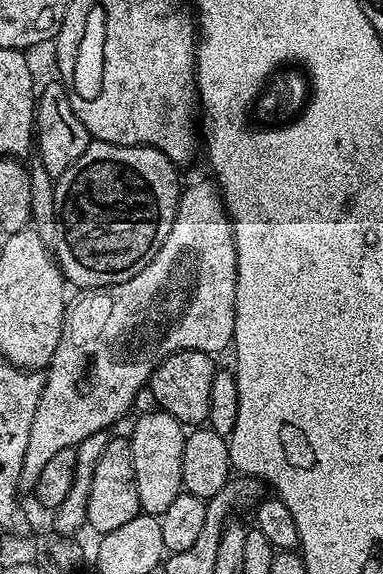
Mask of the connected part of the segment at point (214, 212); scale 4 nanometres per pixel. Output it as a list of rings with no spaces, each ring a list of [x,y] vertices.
[[[213,180],[198,181],[181,190],[178,199],[178,210],[172,219],[172,231],[168,231],[168,239],[156,251],[152,263],[140,271],[140,275],[132,275],[132,279],[124,279],[124,283],[116,283],[108,287],[96,287],[95,289],[83,289],[77,294],[78,298],[71,300],[66,307],[66,318],[60,331],[60,343],[56,343],[56,351],[52,355],[48,368],[44,373],[46,386],[40,395],[40,403],[36,407],[36,415],[32,418],[32,431],[28,435],[28,447],[24,447],[24,467],[20,467],[19,490],[33,491],[36,487],[36,479],[40,479],[40,471],[50,462],[56,451],[64,451],[77,447],[81,441],[88,439],[88,435],[107,432],[126,412],[131,412],[134,397],[141,389],[147,388],[151,375],[156,367],[167,357],[169,353],[180,351],[200,351],[218,355],[221,349],[229,350],[234,340],[234,324],[236,323],[236,267],[238,256],[236,255],[236,243],[230,217],[226,214],[226,205],[222,201],[222,194]]]

